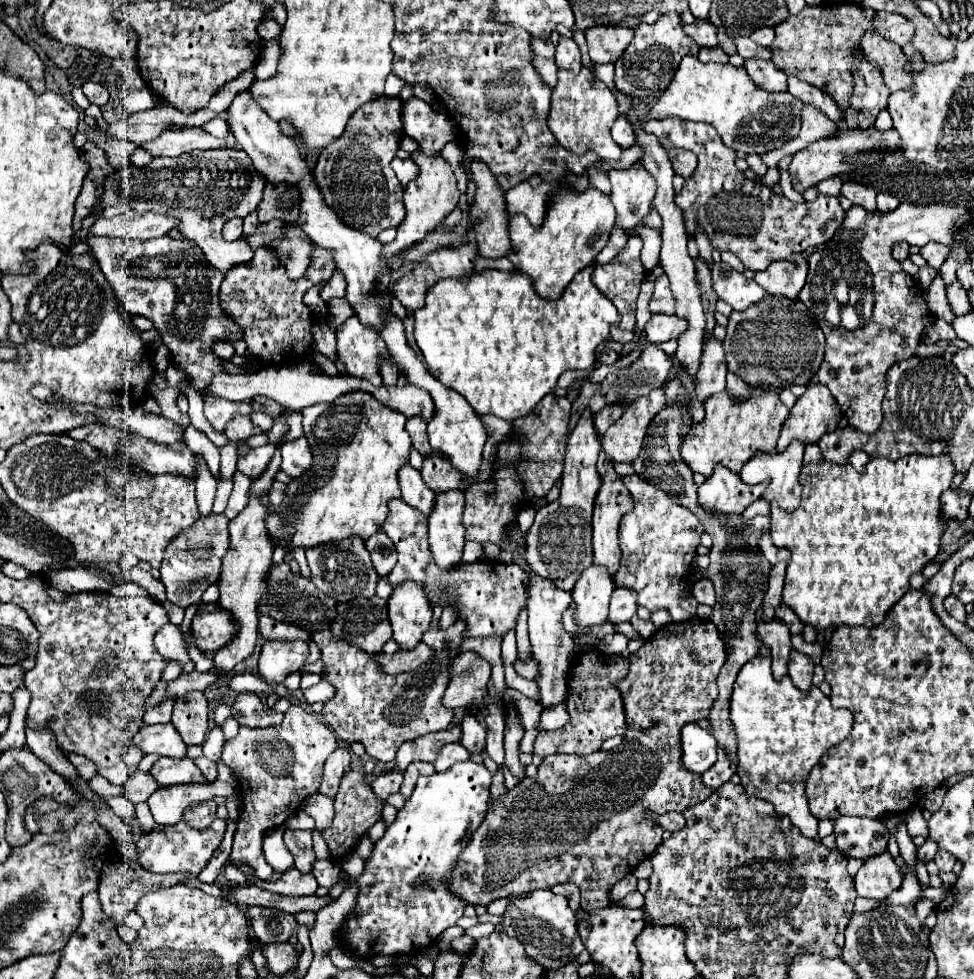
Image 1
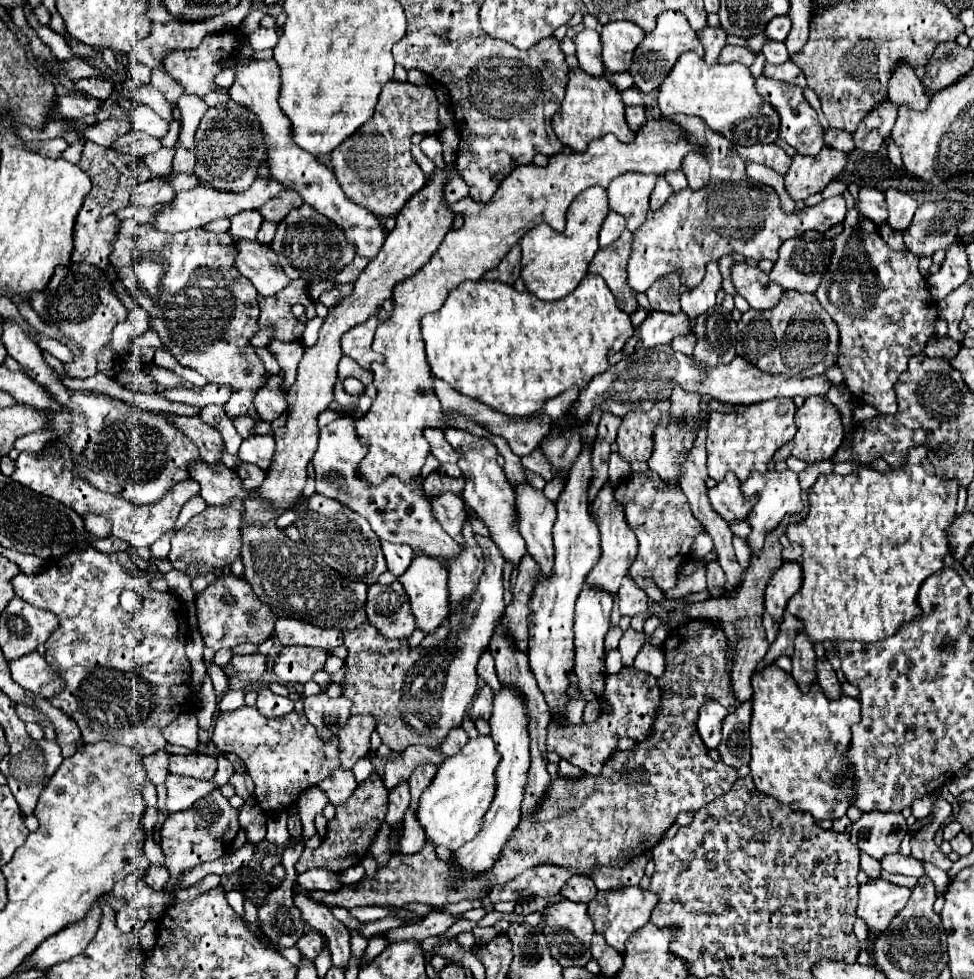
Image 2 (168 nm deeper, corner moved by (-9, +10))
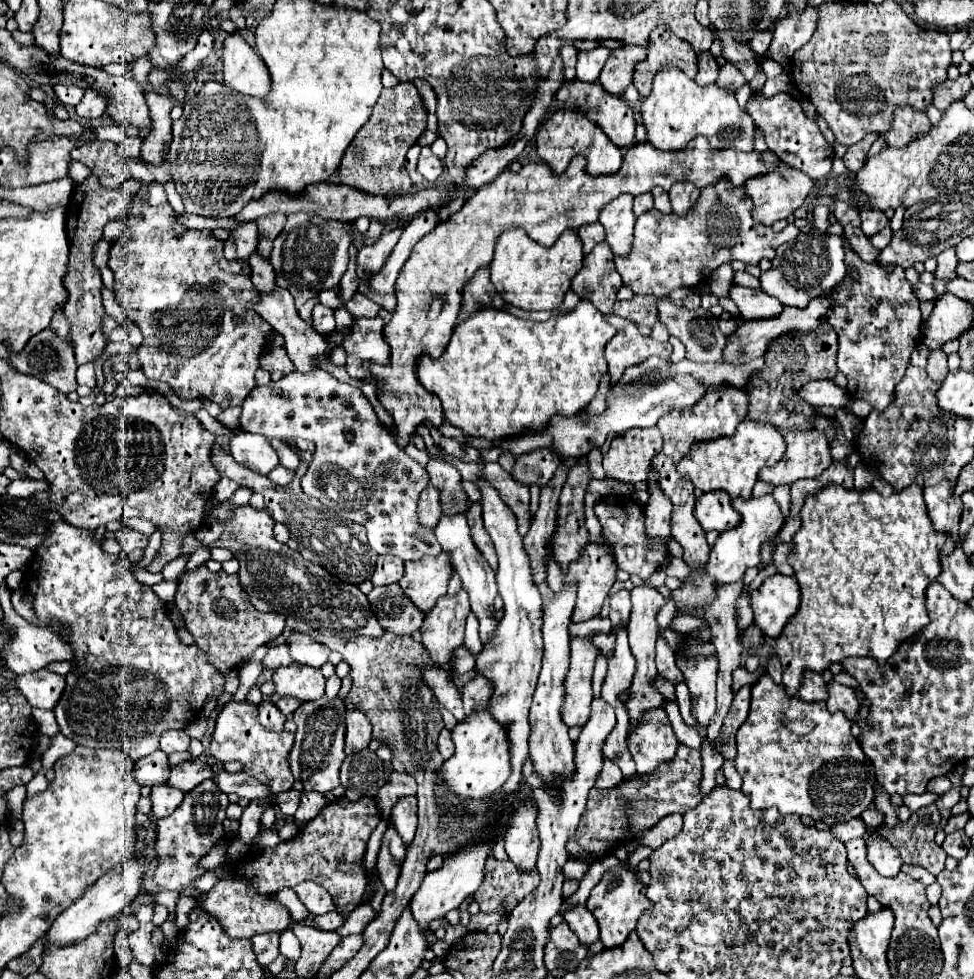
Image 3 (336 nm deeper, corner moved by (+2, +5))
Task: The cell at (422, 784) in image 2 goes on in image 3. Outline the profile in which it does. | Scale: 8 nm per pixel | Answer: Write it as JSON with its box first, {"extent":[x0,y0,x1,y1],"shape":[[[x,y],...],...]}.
{"extent":[389,797,417,847],"shape":[[[415,797],[401,799],[393,807],[389,821],[393,823],[395,831],[399,833],[401,841],[405,843],[405,847],[409,847],[413,837],[415,837],[415,829],[417,829],[417,799]]]}

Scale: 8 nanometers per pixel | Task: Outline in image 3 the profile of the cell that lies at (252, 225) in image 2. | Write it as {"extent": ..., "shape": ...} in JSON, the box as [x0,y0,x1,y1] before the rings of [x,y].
{"extent":[225,221,257,259],"shape":[[[247,221],[235,231],[231,231],[225,241],[225,257],[227,259],[249,259],[257,251],[257,225],[255,221]]]}

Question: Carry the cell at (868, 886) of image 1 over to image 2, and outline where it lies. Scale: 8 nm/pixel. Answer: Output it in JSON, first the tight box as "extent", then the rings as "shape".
{"extent":[856,878,912,938],"shape":[[[868,878],[868,882],[860,884],[860,900],[856,914],[862,916],[870,928],[870,938],[886,930],[890,920],[906,906],[912,890],[906,886],[898,886],[884,878]]]}

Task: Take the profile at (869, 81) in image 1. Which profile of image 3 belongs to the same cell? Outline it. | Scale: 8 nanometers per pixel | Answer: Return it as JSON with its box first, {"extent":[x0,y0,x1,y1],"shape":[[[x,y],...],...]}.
{"extent":[843,135,877,173],"shape":[[[867,135],[863,141],[859,141],[859,143],[855,143],[855,145],[849,147],[849,151],[843,155],[845,167],[847,167],[849,171],[857,173],[857,171],[863,167],[865,157],[867,157],[867,151],[869,151],[869,147],[873,145],[875,139],[877,139],[877,135]]]}

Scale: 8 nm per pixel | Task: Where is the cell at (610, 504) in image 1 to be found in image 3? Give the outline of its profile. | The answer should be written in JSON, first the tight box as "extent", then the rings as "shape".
{"extent":[569,543,617,623],"shape":[[[589,543],[583,557],[569,565],[569,583],[577,585],[577,605],[571,621],[581,623],[599,617],[605,597],[617,579],[611,547]]]}

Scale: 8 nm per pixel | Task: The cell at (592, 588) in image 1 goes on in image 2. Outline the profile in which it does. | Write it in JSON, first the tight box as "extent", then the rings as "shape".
{"extent":[564,586,614,724],"shape":[[[584,586],[580,592],[580,598],[576,602],[576,620],[574,620],[574,634],[576,634],[576,666],[574,670],[578,670],[578,678],[580,684],[578,688],[582,690],[582,700],[576,702],[568,702],[568,706],[564,706],[564,718],[568,720],[568,724],[580,724],[582,722],[582,710],[586,706],[588,700],[592,698],[600,698],[602,690],[604,690],[604,636],[608,632],[608,624],[610,624],[610,612],[614,606],[614,594],[612,592],[602,592],[596,586]]]}

